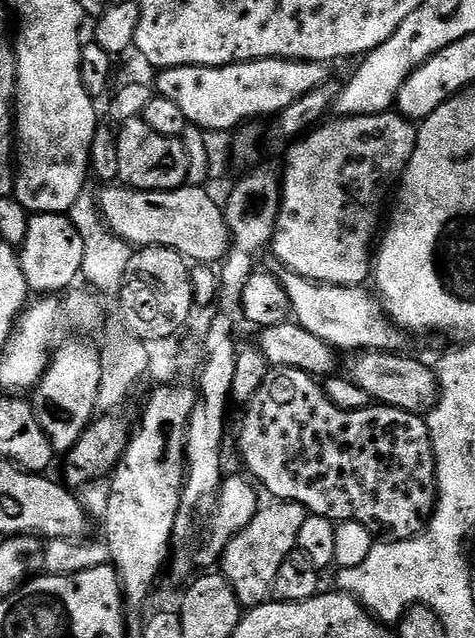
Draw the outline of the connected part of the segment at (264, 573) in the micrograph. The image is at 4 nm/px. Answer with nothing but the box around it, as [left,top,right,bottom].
[221,501,309,607]

